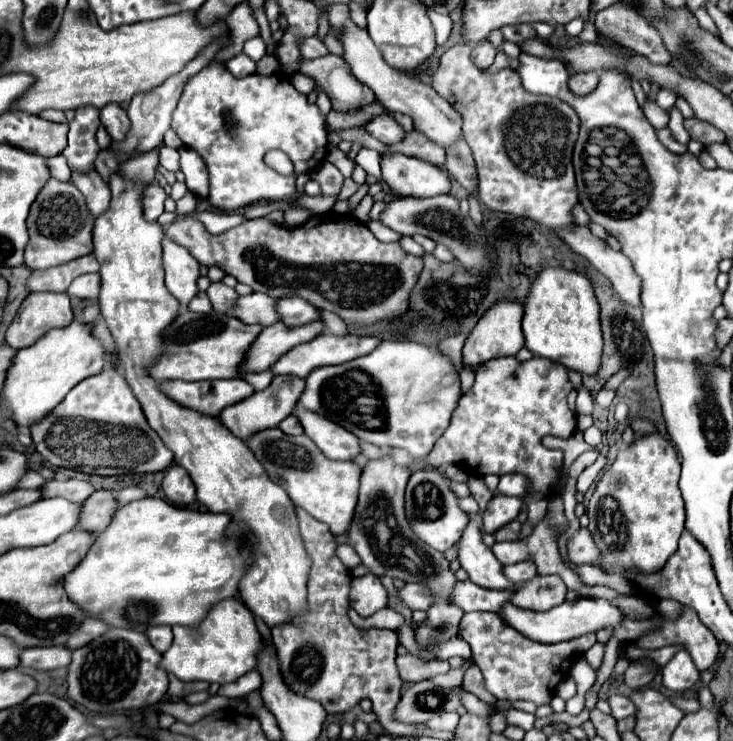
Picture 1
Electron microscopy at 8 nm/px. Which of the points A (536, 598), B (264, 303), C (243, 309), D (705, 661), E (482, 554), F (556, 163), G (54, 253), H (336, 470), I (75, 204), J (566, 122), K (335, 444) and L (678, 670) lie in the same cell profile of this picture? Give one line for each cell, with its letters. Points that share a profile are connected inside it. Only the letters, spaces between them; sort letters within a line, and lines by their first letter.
A
B C
D
E
F J
G I
H
K
L

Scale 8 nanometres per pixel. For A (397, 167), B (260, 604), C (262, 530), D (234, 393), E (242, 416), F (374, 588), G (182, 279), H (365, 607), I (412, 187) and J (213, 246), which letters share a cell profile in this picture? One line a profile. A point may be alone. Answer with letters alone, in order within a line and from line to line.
A I
B C
D
E
F H
G
J

